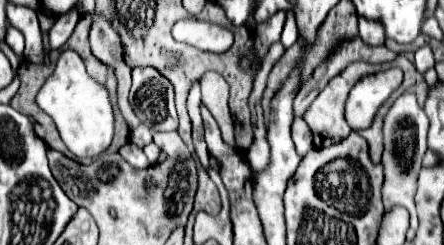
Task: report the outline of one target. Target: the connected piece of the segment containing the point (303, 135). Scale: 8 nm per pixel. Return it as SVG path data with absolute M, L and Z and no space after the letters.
M294 118L294 122L292 122L292 140L294 140L294 146L296 146L300 156L308 154L314 146L310 128L306 126L306 122L302 118Z

